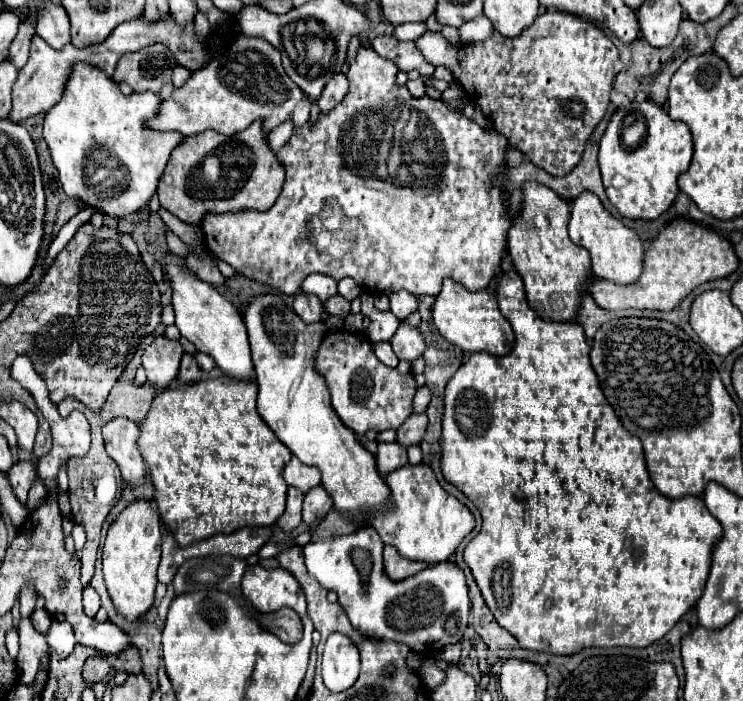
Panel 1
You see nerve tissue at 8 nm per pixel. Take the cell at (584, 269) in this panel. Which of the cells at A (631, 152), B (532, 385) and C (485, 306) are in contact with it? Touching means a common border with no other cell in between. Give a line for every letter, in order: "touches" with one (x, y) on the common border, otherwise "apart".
A: apart
B: touches (532, 308)
C: apart

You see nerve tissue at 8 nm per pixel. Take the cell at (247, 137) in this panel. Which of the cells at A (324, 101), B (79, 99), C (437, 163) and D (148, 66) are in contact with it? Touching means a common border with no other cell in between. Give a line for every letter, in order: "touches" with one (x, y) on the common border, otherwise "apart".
A: apart
B: touches (166, 164)
C: touches (254, 209)
D: apart

